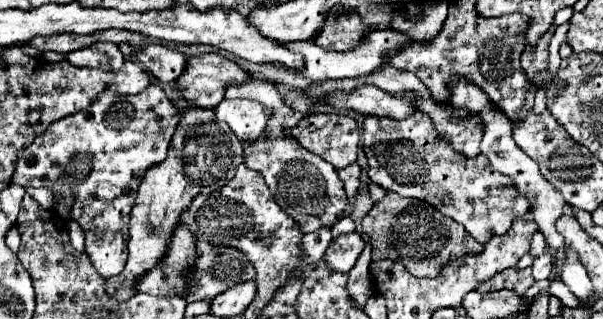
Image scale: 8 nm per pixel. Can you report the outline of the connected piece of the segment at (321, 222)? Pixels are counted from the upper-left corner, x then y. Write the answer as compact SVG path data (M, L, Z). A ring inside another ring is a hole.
M257 77L249 79L249 83L229 83L229 87L225 91L225 99L229 99L229 97L255 99L255 101L263 103L265 107L273 109L273 115L271 115L261 139L255 143L243 145L245 147L245 165L249 169L263 173L277 203L281 205L281 209L287 215L291 215L299 223L301 231L313 233L313 231L319 231L321 227L333 227L343 217L343 211L347 209L347 195L343 189L343 181L339 179L333 165L329 165L321 157L305 151L295 139L291 139L289 135L285 135L281 131L283 125L297 125L297 121L301 121L303 115L283 103L283 99L281 99L279 91L273 87L273 83L269 83L265 79L257 79Z

